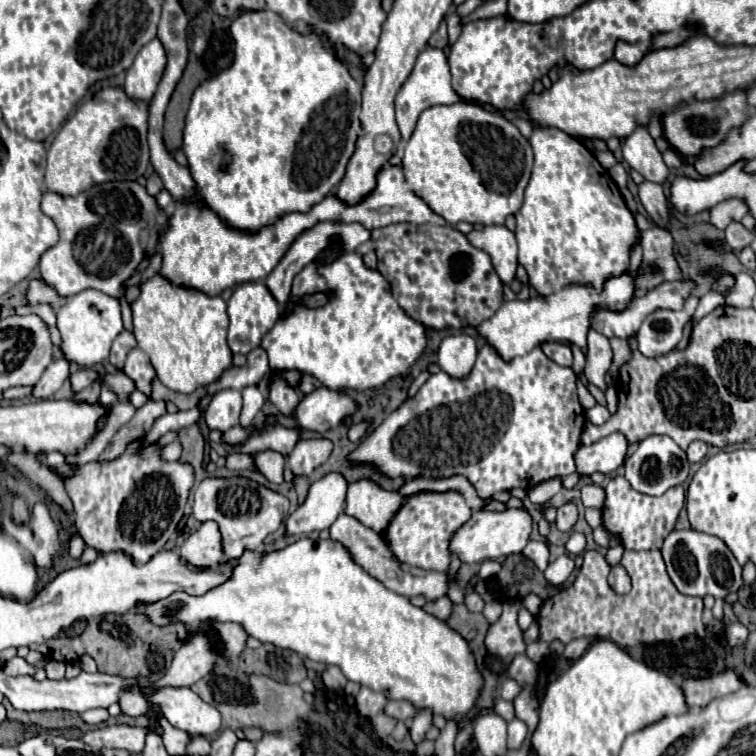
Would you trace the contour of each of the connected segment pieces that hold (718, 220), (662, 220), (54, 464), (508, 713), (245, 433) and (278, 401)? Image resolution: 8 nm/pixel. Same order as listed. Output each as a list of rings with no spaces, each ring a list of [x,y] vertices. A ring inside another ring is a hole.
[[[726,199],[710,209],[710,223],[718,229],[726,229],[730,221],[742,221],[744,215],[748,215],[748,205],[744,199]]]
[[[644,181],[640,187],[638,187],[638,195],[640,195],[640,201],[648,213],[648,217],[662,229],[668,229],[668,201],[666,201],[666,195],[662,191],[660,185],[656,183],[650,183],[650,181]]]
[[[52,451],[52,453],[48,453],[48,457],[46,457],[46,465],[48,467],[52,467],[52,469],[56,469],[58,473],[62,473],[64,477],[68,477],[68,475],[72,475],[74,473],[74,467],[64,459],[64,455],[62,453],[58,453],[58,451]]]
[[[502,697],[496,699],[494,711],[496,711],[500,717],[504,717],[506,721],[512,721],[512,719],[516,717],[516,715],[514,715],[514,703],[512,703],[512,701],[504,701]]]
[[[236,425],[236,427],[232,427],[230,431],[226,431],[226,433],[224,433],[224,441],[226,441],[226,443],[230,443],[230,445],[238,445],[238,443],[246,441],[252,433],[254,433],[254,431],[252,431],[250,427],[248,427],[248,429],[242,429],[240,425]]]
[[[274,377],[272,381],[272,387],[270,387],[270,393],[268,393],[268,399],[278,407],[278,411],[284,415],[284,417],[290,417],[300,401],[296,389],[292,389],[290,385],[286,385],[286,381],[282,381],[280,377]]]

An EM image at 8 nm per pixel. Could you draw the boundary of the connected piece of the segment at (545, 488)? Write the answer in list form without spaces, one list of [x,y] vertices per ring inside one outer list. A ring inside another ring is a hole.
[[[554,477],[552,481],[544,481],[544,483],[540,483],[540,485],[536,485],[534,489],[530,489],[528,491],[528,499],[532,501],[532,503],[546,503],[556,491],[560,491],[562,487],[560,487],[560,479],[558,477]]]

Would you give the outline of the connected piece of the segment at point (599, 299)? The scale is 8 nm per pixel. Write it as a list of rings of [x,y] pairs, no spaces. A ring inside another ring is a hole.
[[[628,273],[620,277],[612,277],[604,283],[602,291],[596,291],[592,287],[578,287],[568,285],[558,293],[552,293],[548,297],[536,297],[528,301],[504,301],[502,307],[484,323],[476,327],[478,335],[490,345],[504,361],[510,361],[518,355],[526,355],[534,347],[546,343],[546,341],[566,341],[572,345],[578,345],[586,353],[586,333],[590,329],[592,309],[594,307],[610,307],[610,309],[626,309],[626,305],[634,297],[634,277]],[[544,307],[552,307],[544,313]]]

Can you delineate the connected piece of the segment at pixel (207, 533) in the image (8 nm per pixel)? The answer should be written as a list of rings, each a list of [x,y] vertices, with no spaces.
[[[206,521],[198,527],[196,533],[190,533],[190,537],[182,543],[180,557],[194,567],[216,567],[224,559],[216,523]]]

